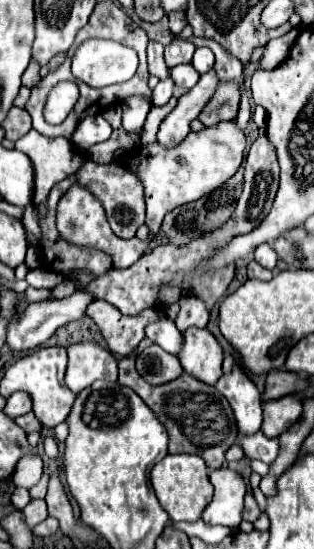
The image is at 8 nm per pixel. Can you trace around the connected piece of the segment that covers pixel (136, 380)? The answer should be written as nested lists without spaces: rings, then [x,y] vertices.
[[[123,357],[119,361],[119,383],[131,387],[145,405],[155,413],[159,423],[169,433],[169,453],[195,453],[201,455],[209,469],[219,469],[225,461],[225,451],[237,441],[233,411],[219,391],[187,373],[163,385],[149,385],[135,371],[135,359]]]

